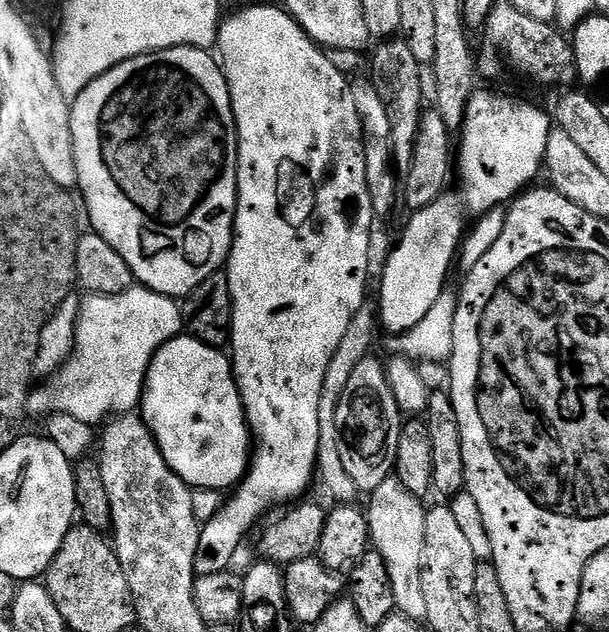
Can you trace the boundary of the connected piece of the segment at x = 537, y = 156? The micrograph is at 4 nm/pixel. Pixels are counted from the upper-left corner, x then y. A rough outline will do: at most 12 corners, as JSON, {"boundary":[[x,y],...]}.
{"boundary":[[477,89],[458,136],[458,182],[475,216],[542,174],[554,122]]}

